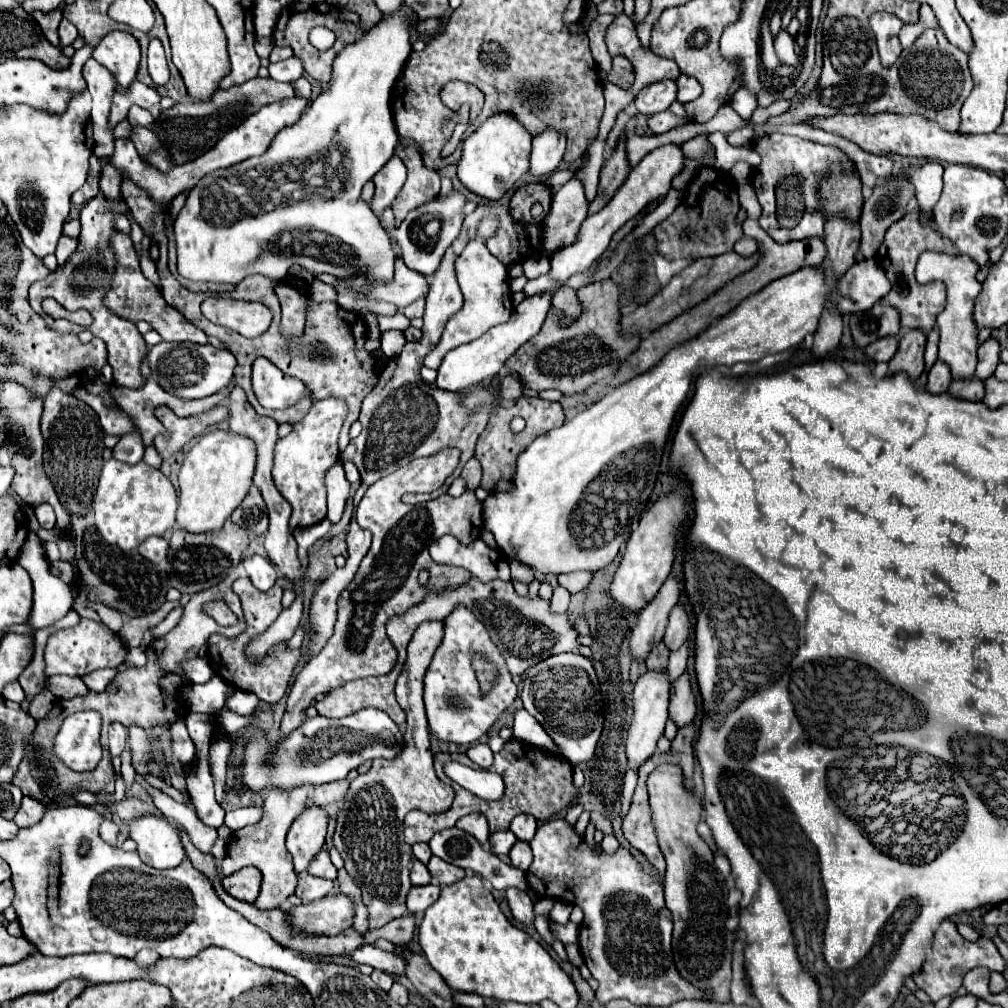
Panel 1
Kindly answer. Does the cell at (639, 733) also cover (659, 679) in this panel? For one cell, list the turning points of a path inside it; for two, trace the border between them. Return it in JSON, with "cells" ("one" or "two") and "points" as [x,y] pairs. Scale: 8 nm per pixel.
{"cells":"one","points":[[647,706]]}

